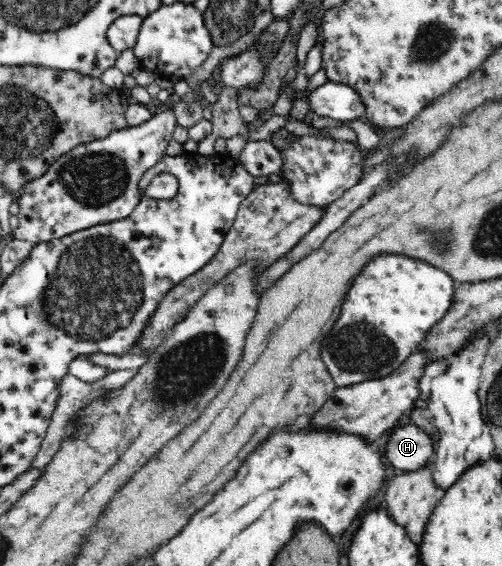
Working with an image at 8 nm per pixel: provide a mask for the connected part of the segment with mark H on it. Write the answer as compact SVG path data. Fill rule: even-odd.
M405 420L389 431L384 451L395 468L412 471L429 463L427 458L435 444L422 428Z

